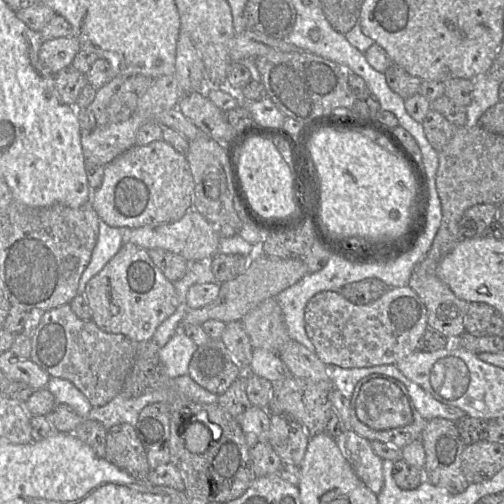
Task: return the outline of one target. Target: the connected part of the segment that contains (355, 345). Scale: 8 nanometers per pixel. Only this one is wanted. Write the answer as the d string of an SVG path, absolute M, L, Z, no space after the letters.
M410 287L389 288L377 300L357 305L338 291L323 291L314 295L306 304L305 331L315 348L315 354L325 365L342 368L363 368L383 364L396 365L400 360L418 350L418 343L428 328L427 310L419 296Z

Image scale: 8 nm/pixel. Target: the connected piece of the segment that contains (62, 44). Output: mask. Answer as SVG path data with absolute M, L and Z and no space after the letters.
M61 37L44 41L39 49L39 60L52 74L72 65L81 47L75 37Z

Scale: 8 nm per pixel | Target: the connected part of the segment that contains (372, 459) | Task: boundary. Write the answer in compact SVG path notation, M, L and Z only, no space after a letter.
M344 430L334 439L355 474L378 495L384 484L383 460L373 451L370 441L353 430Z

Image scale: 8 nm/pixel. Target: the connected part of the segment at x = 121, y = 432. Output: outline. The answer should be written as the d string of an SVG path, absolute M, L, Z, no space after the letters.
M128 423L107 430L104 458L133 478L146 479L150 471L146 449Z

